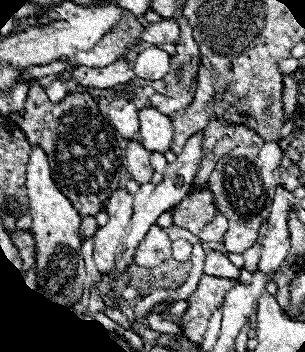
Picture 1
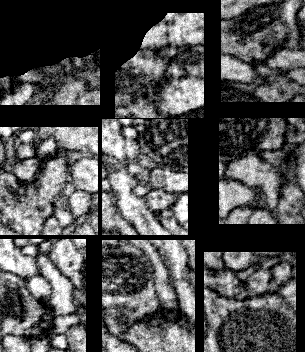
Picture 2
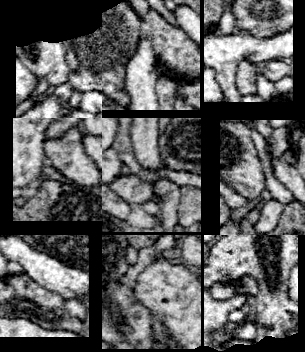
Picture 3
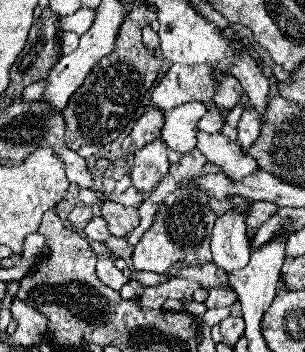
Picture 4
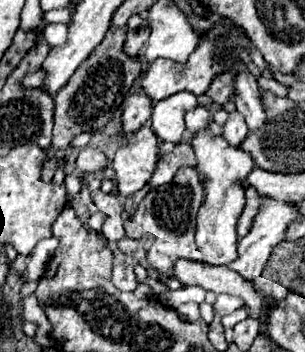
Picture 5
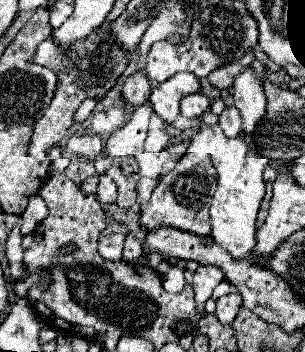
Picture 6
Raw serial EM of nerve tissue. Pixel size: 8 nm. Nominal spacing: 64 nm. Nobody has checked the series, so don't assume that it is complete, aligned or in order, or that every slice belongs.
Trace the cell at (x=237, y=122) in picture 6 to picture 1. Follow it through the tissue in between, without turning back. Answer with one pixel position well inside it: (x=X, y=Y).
(x=167, y=31)

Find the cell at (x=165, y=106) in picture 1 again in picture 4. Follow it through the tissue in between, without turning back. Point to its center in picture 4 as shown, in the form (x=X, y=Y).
(x=231, y=159)

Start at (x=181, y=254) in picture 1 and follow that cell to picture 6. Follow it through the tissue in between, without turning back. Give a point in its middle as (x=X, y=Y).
(x=107, y=193)

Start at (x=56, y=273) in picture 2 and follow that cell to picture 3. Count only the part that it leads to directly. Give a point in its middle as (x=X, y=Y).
(x=282, y=139)

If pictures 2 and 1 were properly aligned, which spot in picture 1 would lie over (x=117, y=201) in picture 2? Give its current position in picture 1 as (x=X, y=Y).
(x=172, y=199)

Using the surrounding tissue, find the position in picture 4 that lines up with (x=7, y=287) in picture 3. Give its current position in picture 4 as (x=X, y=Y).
(x=56, y=34)

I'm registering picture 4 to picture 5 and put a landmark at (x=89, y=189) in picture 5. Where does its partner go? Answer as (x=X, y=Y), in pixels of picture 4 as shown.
(x=103, y=195)

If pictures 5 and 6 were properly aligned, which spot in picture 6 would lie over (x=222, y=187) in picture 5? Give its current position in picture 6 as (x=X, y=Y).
(x=240, y=175)

